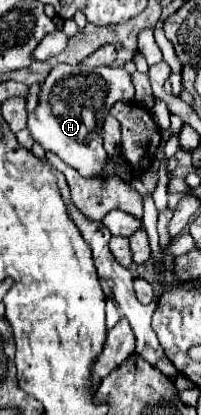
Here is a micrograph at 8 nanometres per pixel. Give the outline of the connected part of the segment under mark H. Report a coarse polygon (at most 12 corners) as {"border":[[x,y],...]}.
{"border":[[58,64],[28,130],[82,176],[104,174],[102,124],[134,102],[124,68]]}

